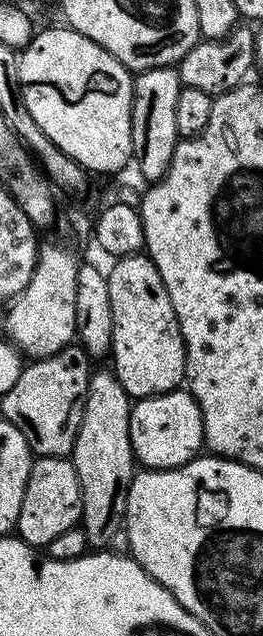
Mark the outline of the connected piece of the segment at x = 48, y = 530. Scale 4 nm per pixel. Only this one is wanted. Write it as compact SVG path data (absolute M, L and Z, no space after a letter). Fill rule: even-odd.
M34 457L30 463L28 483L24 487L24 503L16 526L17 536L27 545L45 547L63 531L75 528L82 520L80 479L70 457Z

